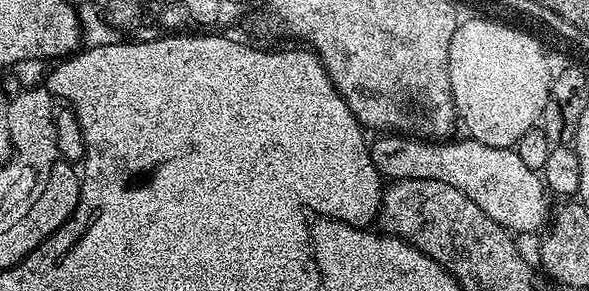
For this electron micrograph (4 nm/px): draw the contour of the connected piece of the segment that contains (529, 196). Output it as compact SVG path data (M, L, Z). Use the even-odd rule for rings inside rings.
M379 135L376 137L379 138L376 141L374 138L370 142L373 167L377 167L379 174L388 182L401 179L437 179L441 183L449 183L449 187L457 187L457 191L469 195L469 199L473 199L473 203L477 203L477 207L481 207L481 211L485 211L485 215L489 219L493 219L502 229L515 235L535 232L538 234L548 224L547 200L549 200L549 194L547 187L536 170L525 167L521 155L514 148L489 147L485 143L470 139L462 139L463 141L418 139L419 141L414 141L414 136L411 135Z

